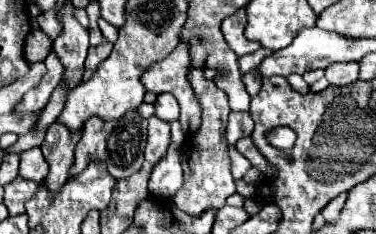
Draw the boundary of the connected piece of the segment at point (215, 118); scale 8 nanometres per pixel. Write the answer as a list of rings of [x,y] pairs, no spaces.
[[[190,69],[188,81],[192,85],[192,91],[202,107],[202,123],[200,127],[186,139],[182,147],[182,169],[184,169],[184,185],[174,195],[174,203],[186,211],[188,215],[200,215],[200,211],[206,211],[208,207],[220,209],[226,205],[226,197],[236,193],[234,179],[230,175],[230,155],[228,155],[228,141],[226,141],[226,125],[228,125],[228,97],[218,91],[218,87],[212,83],[212,79],[204,79],[202,69]]]

